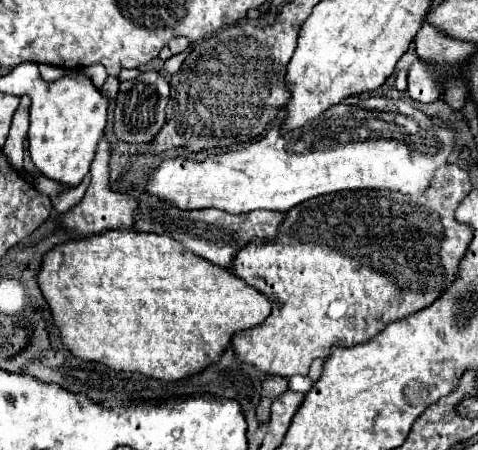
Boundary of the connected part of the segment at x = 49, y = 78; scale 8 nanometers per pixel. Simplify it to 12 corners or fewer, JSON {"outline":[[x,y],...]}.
{"outline":[[39,64],[41,78],[55,82],[65,76],[65,70],[51,64]]}

